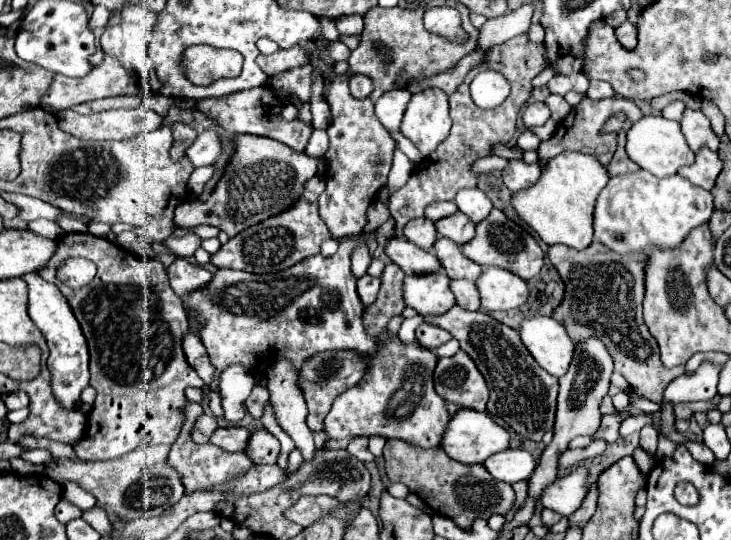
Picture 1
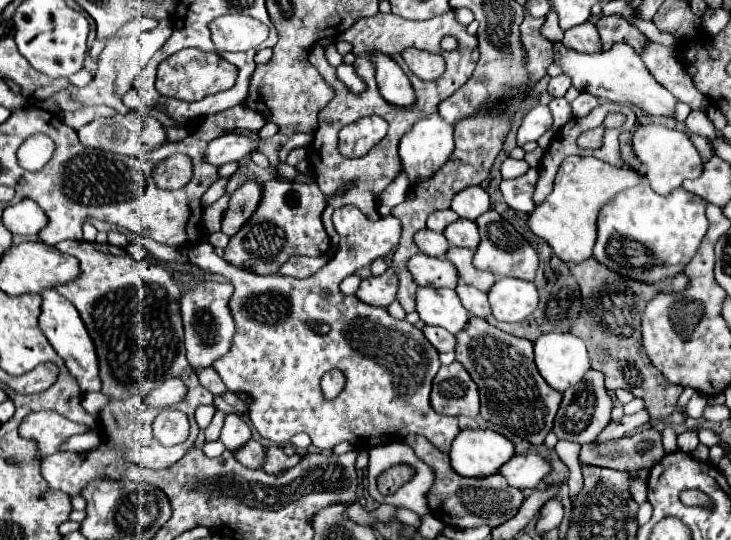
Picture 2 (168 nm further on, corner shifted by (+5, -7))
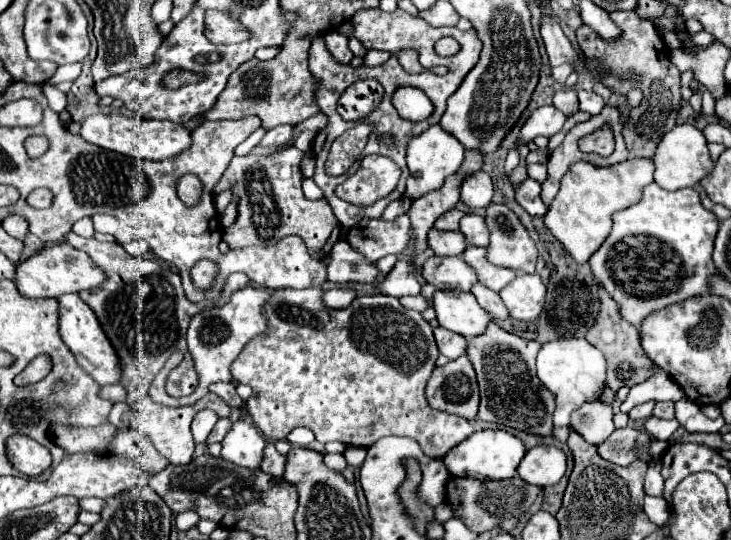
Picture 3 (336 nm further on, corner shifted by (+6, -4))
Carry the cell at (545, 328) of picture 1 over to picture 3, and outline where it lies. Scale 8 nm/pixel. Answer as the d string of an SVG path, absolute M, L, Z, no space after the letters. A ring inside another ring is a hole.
M558 338L552 342L542 344L536 360L538 378L542 384L554 392L556 396L556 412L554 412L554 426L568 426L570 412L582 406L586 400L600 398L604 378L606 378L606 360L600 350L586 342L586 338Z

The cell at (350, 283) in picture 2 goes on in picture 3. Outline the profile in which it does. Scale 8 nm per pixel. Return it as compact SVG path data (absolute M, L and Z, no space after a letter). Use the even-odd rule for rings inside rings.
M332 288L324 294L326 308L346 308L356 298L356 292L350 288Z

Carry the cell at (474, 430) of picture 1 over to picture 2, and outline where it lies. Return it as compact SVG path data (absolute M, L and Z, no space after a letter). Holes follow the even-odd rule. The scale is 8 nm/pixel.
M463 429L451 447L451 467L461 477L489 477L499 473L515 453L513 443L491 429Z

